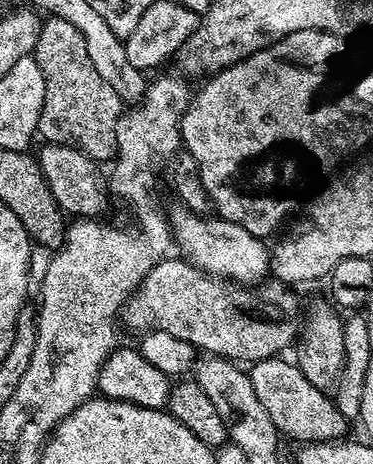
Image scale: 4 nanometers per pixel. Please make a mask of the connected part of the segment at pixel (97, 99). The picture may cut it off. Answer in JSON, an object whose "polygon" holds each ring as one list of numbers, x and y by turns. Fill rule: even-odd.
{"polygon":[[47,16,42,21,32,56,44,75,44,107,38,124,41,140,79,149,97,163,113,162,118,154,116,127,124,112,124,102,109,83,104,83,100,71,92,67,84,35,68,19]]}

